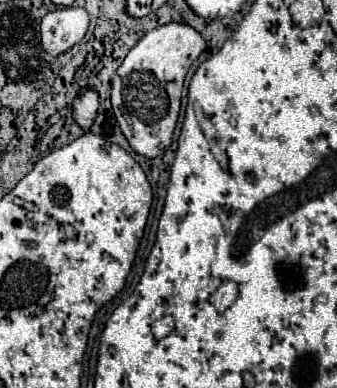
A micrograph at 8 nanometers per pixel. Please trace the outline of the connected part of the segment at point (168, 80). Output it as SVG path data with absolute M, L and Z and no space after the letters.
M171 22L147 32L125 56L113 78L111 102L119 128L137 154L155 158L171 146L185 76L205 48L207 42L195 28Z

